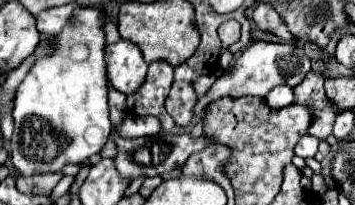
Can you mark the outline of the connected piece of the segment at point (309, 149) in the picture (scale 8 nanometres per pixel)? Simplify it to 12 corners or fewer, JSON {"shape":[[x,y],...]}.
{"shape":[[310,134],[298,140],[294,152],[310,158],[318,152],[318,138]]}

